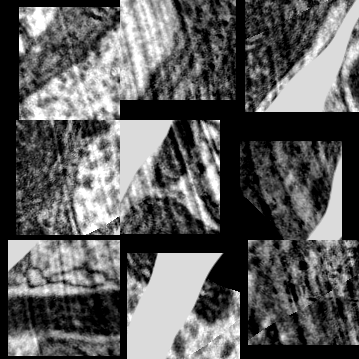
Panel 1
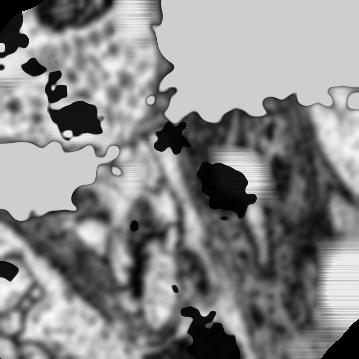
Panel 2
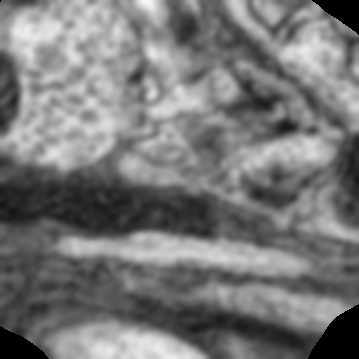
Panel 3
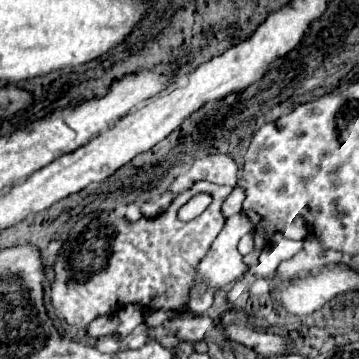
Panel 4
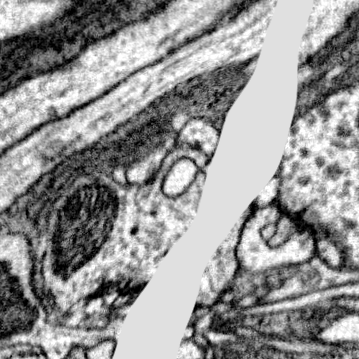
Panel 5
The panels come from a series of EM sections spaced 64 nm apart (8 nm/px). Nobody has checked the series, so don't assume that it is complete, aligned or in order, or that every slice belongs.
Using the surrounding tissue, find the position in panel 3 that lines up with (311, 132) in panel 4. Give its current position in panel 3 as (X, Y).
(30, 140)

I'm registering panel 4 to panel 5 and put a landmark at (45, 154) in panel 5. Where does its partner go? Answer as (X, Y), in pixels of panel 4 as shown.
(61, 181)

